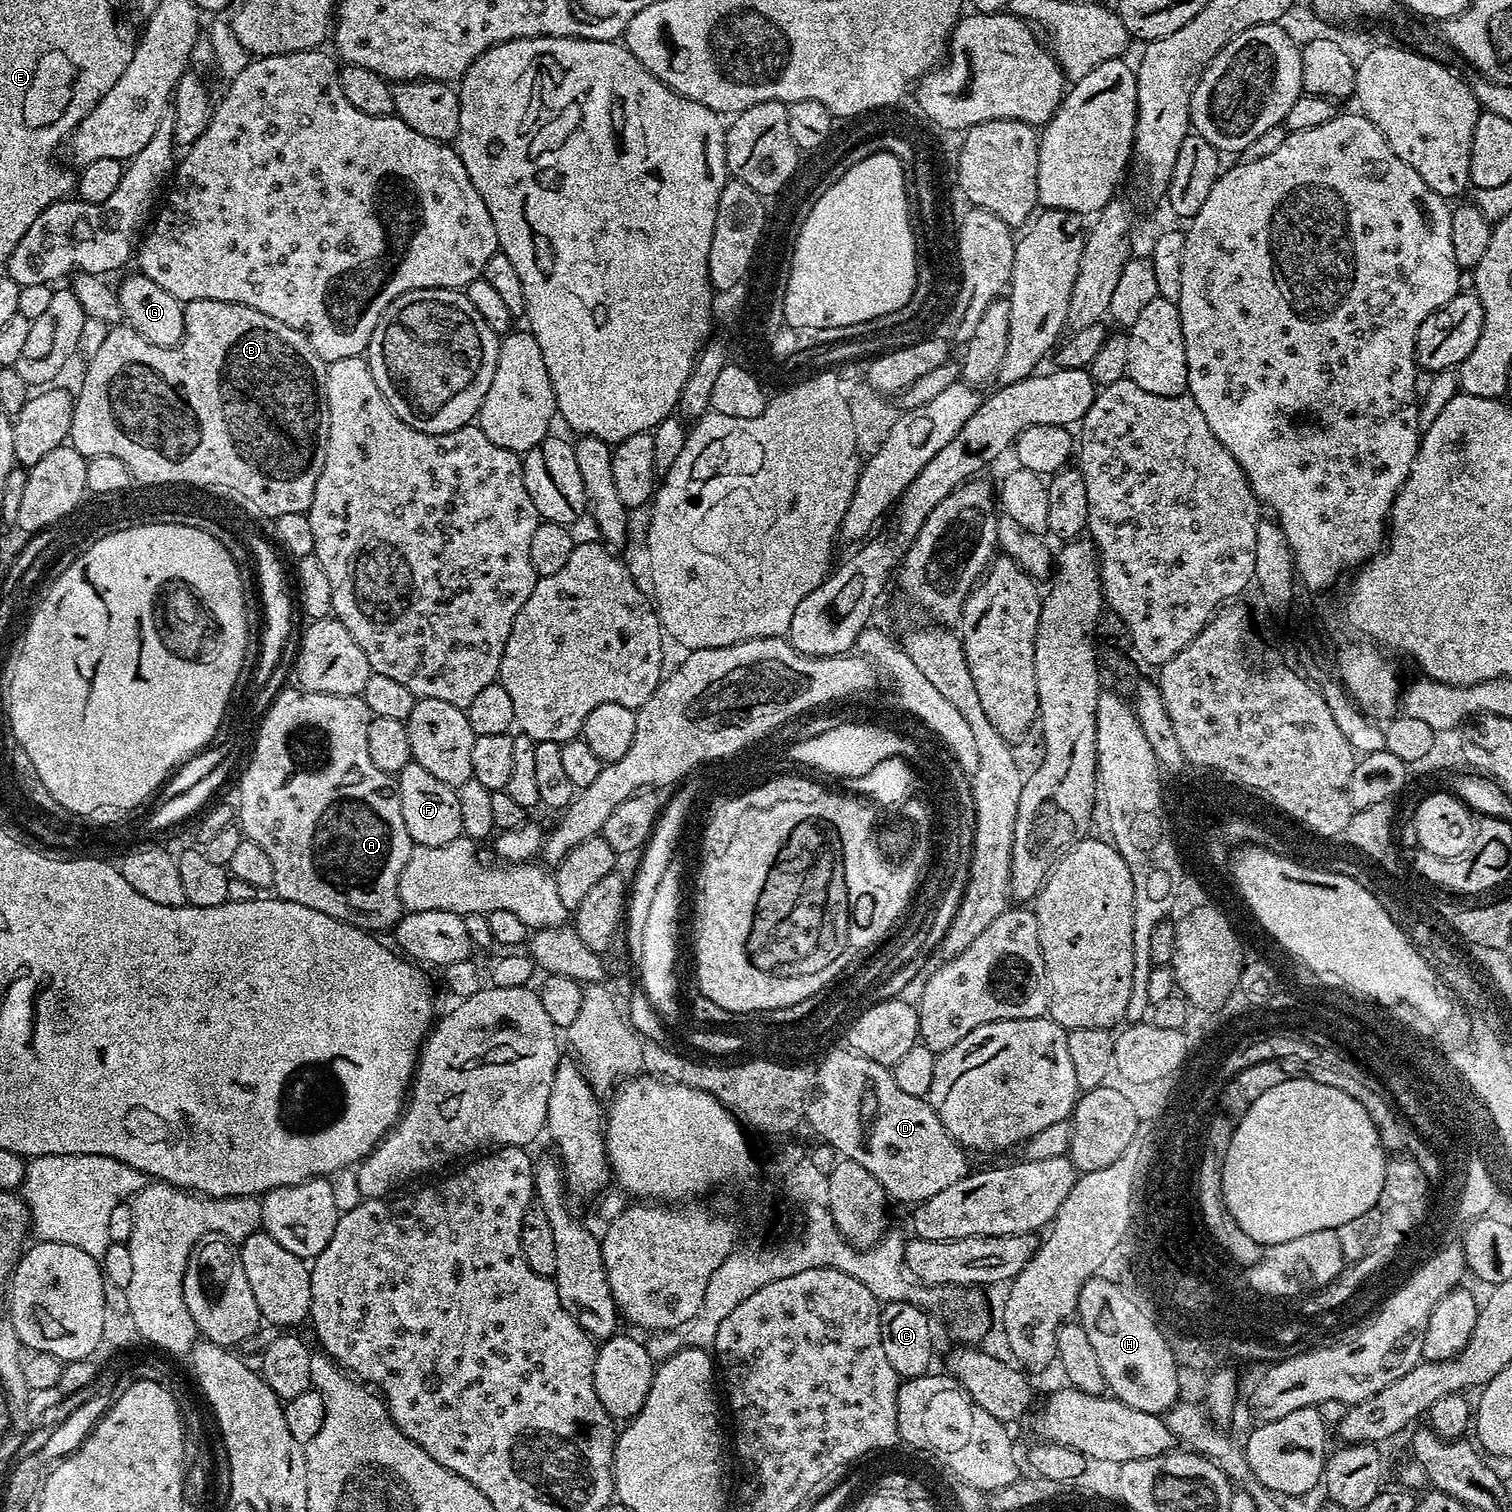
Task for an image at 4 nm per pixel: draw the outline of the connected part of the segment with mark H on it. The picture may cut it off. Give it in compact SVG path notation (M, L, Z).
M1090 1279L1082 1286L1075 1315L1086 1330L1086 1338L1090 1338L1090 1346L1094 1346L1094 1354L1098 1354L1107 1391L1134 1410L1163 1417L1181 1399L1173 1345L1168 1345L1145 1309L1132 1308L1116 1292L1115 1279L1100 1279Z

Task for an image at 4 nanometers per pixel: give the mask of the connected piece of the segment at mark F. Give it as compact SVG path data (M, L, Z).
M409 762L398 773L395 786L400 794L402 822L406 822L406 830L410 834L413 845L446 846L450 842L461 839L462 810L458 806L457 789L434 778L430 770L422 770L422 766L414 762Z

